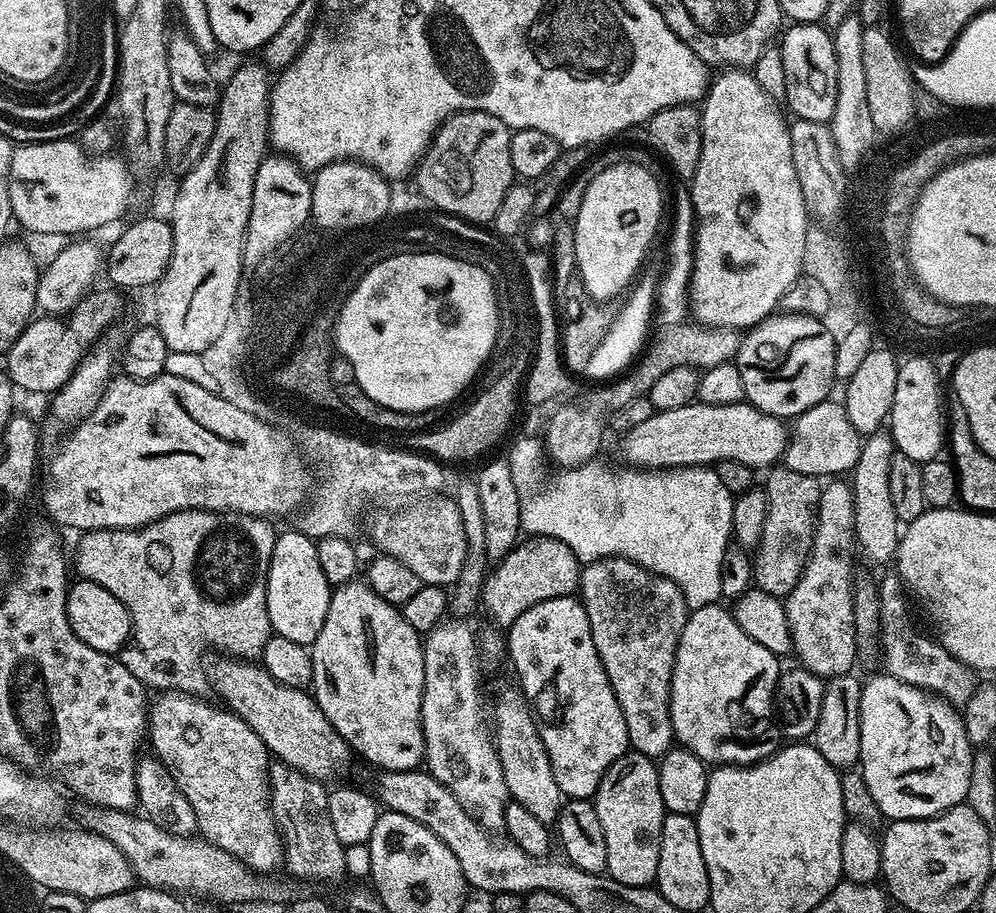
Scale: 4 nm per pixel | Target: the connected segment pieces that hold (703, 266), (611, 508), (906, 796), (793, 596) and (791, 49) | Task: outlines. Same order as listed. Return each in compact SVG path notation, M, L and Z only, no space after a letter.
M724 70L721 76L711 81L710 89L702 104L700 121L702 122L702 158L698 162L698 170L690 181L692 204L695 208L695 252L693 254L692 277L690 283L690 312L695 323L706 328L734 328L747 330L762 323L766 317L777 311L780 299L790 290L792 283L802 275L803 251L805 249L806 232L810 227L810 217L804 199L802 186L798 186L798 174L794 174L794 158L790 150L790 134L786 119L776 110L773 97L758 86L748 70Z
M532 436L522 437L513 446L512 456L510 455L510 459L508 460L509 468L513 474L514 486L517 487L518 498L521 504L520 526L525 533L531 534L532 536L549 536L555 540L566 542L566 546L570 546L570 550L574 550L574 554L580 559L581 565L593 564L596 560L607 560L609 558L619 558L634 562L638 566L642 566L646 570L650 570L654 574L664 576L668 579L684 596L684 600L688 604L689 609L701 608L707 604L715 604L721 599L722 554L726 550L726 546L733 539L732 505L734 497L730 490L726 490L726 486L722 486L722 481L718 479L715 467L681 466L674 469L648 469L644 466L628 466L630 468L615 468L612 464L587 462L585 464L577 464L575 467L561 467L559 470L556 470L560 472L554 473L553 476L548 476L547 470L544 469L546 448L537 437L536 440Z
M879 675L865 679L862 684L862 750L858 771L866 786L870 786L870 794L874 794L881 817L889 821L924 820L965 803L970 790L974 745L968 740L961 713L949 701L915 688L897 676Z
M836 478L825 483L820 490L820 505L816 510L816 533L812 535L812 553L808 555L808 565L800 576L798 586L790 590L784 600L784 613L788 619L792 652L797 656L799 667L821 678L847 676L858 664L856 647L856 627L852 609L852 546L854 550L854 502L852 489L843 479Z
M793 23L788 27L782 32L784 41L778 44L782 66L786 70L783 99L788 100L788 108L795 119L828 124L838 98L838 62L834 54L832 32L819 23Z

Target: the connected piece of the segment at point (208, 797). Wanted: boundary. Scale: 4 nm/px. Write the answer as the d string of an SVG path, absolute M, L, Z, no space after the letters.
M166 692L159 697L161 700L151 705L150 708L150 744L156 747L154 756L168 768L170 774L176 777L178 786L181 787L182 793L194 808L194 815L197 819L199 835L203 839L208 840L214 846L218 846L222 850L226 850L256 874L272 874L276 867L281 867L284 860L284 850L280 839L279 831L276 827L276 819L272 816L272 794L270 791L270 781L268 779L268 769L270 767L270 753L267 746L262 742L262 738L258 738L258 734L250 725L247 724L241 716L237 716L231 710L223 710L214 708L210 704L206 704L202 700L198 700L197 695L190 695L181 692Z

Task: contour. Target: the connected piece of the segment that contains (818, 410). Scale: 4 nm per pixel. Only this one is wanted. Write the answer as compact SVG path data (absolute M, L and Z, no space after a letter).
M829 398L818 406L810 406L810 410L795 417L793 424L796 425L791 425L788 448L782 457L783 467L817 478L836 478L851 473L858 462L862 436L856 432L839 399Z

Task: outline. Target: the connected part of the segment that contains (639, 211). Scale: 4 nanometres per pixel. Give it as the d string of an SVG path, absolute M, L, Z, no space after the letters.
M616 164L603 168L586 187L576 222L574 250L579 279L584 279L585 288L594 298L607 301L619 297L619 292L637 279L664 212L664 196L656 179L657 173L645 166Z

